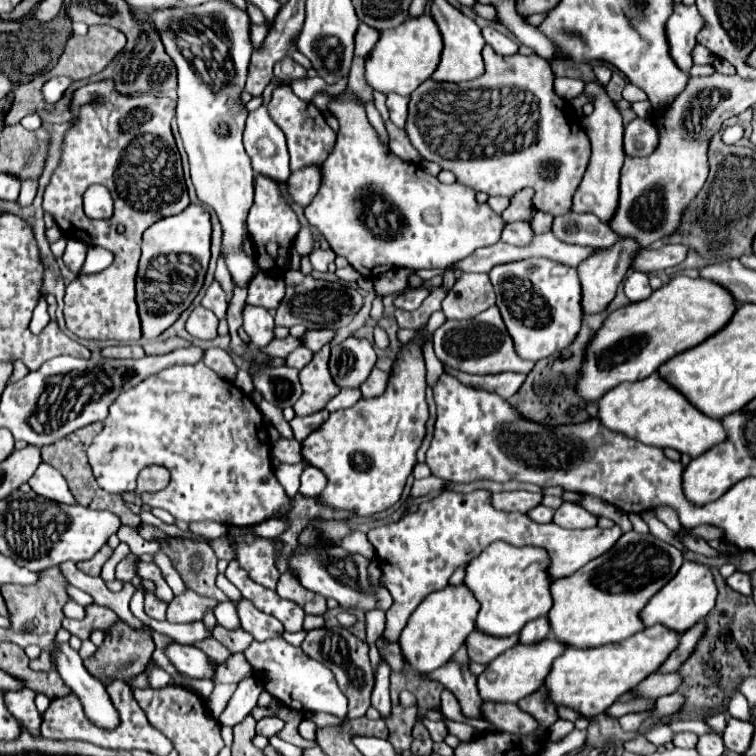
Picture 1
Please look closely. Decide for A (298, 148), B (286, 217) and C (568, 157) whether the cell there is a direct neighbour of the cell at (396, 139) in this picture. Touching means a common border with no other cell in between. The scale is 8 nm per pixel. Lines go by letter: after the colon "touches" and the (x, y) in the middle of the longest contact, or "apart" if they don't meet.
A: apart
B: apart
C: touches (412, 143)

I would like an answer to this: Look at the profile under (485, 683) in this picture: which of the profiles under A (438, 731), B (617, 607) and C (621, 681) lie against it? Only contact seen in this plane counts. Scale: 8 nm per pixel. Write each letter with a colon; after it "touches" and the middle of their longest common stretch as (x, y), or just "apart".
A: apart
B: touches (558, 641)
C: touches (551, 666)

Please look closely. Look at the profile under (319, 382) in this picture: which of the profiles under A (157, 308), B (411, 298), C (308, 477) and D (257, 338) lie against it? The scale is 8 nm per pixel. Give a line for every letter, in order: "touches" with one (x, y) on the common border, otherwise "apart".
A: apart
B: apart
C: apart
D: apart

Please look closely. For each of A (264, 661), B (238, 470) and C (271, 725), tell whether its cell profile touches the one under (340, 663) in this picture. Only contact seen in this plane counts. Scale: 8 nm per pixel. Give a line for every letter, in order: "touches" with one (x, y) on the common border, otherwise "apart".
A: touches (333, 676)
B: apart
C: apart

